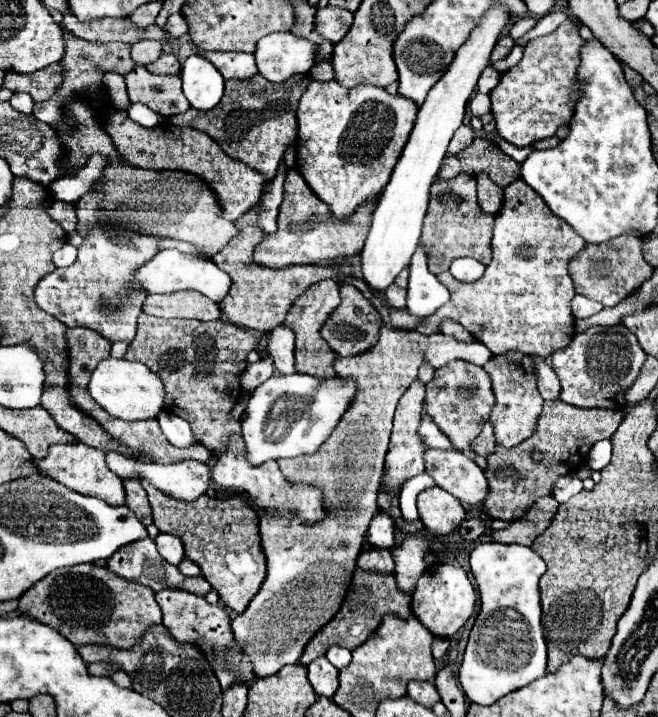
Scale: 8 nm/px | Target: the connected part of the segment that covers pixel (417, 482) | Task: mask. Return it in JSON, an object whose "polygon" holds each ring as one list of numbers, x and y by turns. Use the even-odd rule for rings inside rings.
{"polygon":[[425,471,421,475,415,475,413,479,409,479,409,483,405,483,405,487,401,489,401,495,399,495,399,503,401,503,405,521,415,521,419,517,417,507,415,507,417,495,429,487,435,487,435,485,437,483,433,483,433,479]]}

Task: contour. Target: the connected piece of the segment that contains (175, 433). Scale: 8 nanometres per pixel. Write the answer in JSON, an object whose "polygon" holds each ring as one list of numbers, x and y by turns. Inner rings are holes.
{"polygon":[[163,411,159,417,157,417,159,425,161,425,161,431,165,433,165,437,177,445,177,447,187,447,189,443,197,443,195,437,193,437,193,431,189,427,189,423,181,417,177,417,175,413,169,413,169,411]]}

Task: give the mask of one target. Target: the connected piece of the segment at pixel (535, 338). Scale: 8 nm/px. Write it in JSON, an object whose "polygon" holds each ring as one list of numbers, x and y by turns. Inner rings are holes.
{"polygon":[[517,179,505,187,501,211,495,215,491,245,493,261,479,281,453,281,449,271,437,275,449,289,451,301,415,329,425,335,441,333,441,323,451,319,483,341,493,355,505,355,515,349,525,355,541,355,547,359,551,353,567,347,575,335,575,319,571,313,575,289,567,273,567,263,585,247,581,235,563,219,557,219,549,207,545,207,537,191,523,179]]}

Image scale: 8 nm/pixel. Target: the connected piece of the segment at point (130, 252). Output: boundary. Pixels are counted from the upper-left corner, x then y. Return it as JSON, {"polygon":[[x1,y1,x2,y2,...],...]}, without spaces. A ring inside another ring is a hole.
{"polygon":[[93,225,85,233,85,243,79,247,79,257,71,267,55,269,45,275,35,287,35,303,49,315,57,317,67,327,87,327,99,331,109,341,133,341,137,329,137,317,147,297,145,291,129,291,129,279,133,271,151,259,157,249,159,237,137,235,113,225],[101,299,121,305,113,315,101,313]]}

